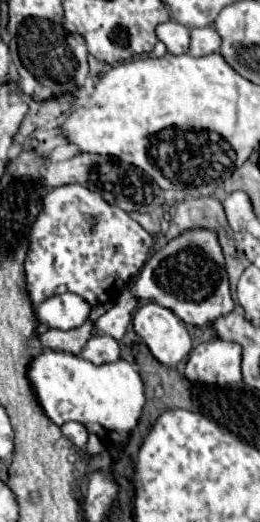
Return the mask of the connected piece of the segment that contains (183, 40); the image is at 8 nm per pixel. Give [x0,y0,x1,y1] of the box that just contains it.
[157,20,189,54]

